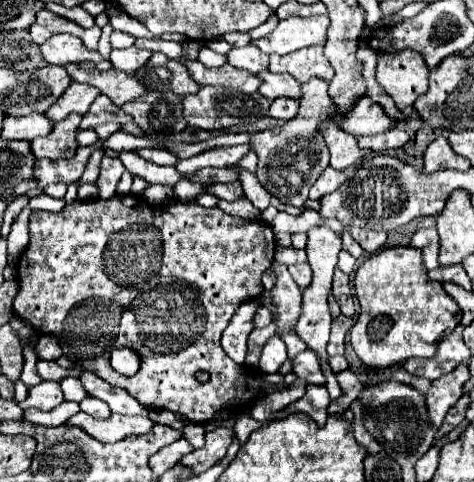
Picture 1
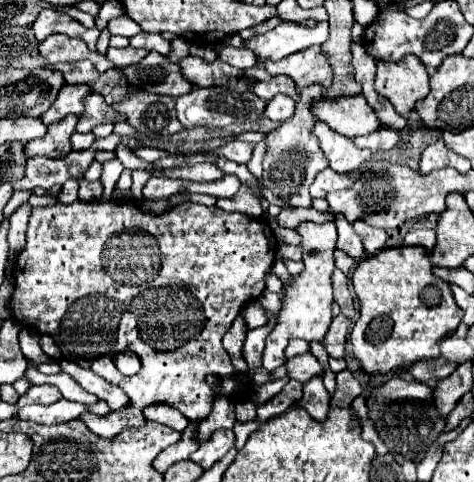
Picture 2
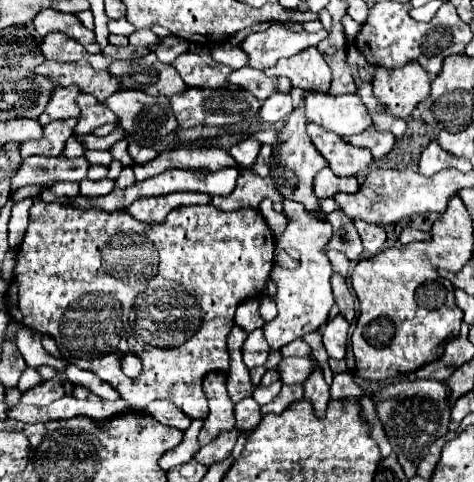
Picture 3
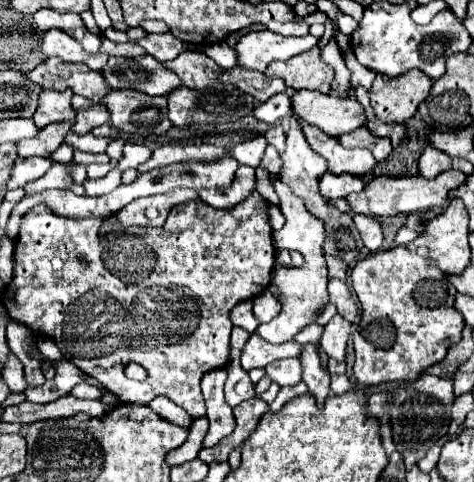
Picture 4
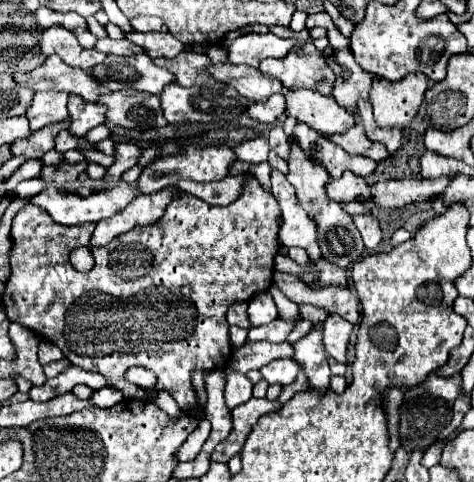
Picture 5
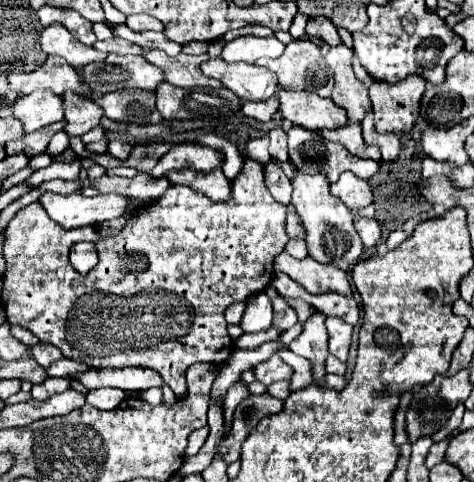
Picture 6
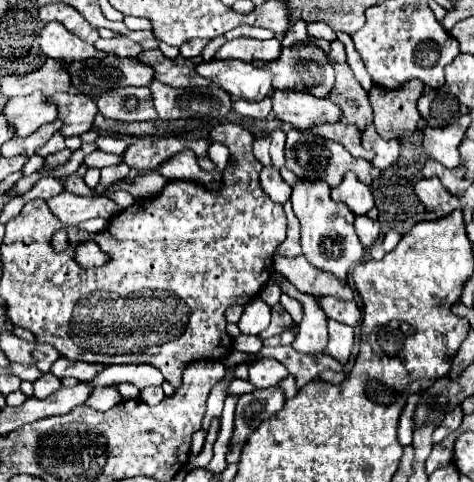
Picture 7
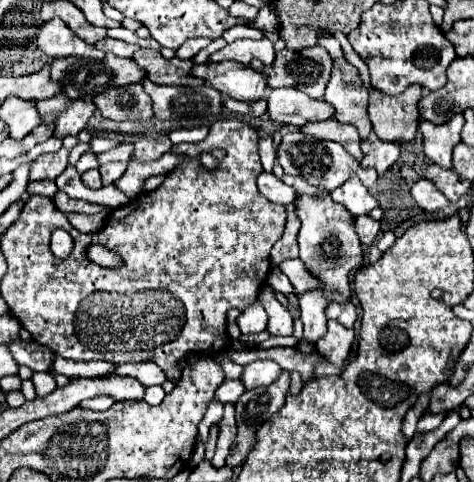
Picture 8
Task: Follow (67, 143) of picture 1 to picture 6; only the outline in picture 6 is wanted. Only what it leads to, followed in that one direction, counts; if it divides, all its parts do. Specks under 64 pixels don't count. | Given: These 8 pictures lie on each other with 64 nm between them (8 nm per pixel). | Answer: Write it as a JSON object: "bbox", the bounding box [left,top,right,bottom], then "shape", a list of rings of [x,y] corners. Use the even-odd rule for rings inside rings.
{"bbox":[6,120,64,158],"shape":[[[62,120],[62,122],[56,122],[56,124],[52,124],[52,126],[44,126],[44,128],[36,130],[36,132],[32,132],[32,134],[26,134],[26,136],[22,136],[22,138],[16,140],[16,142],[8,142],[8,144],[6,144],[6,154],[12,156],[12,154],[24,152],[24,154],[30,156],[30,158],[36,156],[36,154],[42,154],[42,152],[46,152],[48,142],[52,140],[52,136],[54,136],[56,132],[60,132],[62,128],[64,128],[64,120]]]}

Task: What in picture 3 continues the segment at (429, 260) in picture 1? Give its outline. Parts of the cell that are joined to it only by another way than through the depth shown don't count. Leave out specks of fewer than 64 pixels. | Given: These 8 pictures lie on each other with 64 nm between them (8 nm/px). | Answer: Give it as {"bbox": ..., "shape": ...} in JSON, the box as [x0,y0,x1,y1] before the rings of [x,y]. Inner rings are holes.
{"bbox":[400,228,432,244],"shape":[[[406,228],[400,236],[400,242],[402,244],[410,244],[410,242],[420,242],[420,240],[430,240],[432,234],[430,232],[420,232],[416,228]]]}

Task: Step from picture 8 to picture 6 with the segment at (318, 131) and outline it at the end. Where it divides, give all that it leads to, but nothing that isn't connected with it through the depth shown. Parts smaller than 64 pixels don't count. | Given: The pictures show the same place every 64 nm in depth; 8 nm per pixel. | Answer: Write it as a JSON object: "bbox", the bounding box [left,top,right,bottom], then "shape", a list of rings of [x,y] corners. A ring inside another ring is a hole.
{"bbox":[320,122,380,160],"shape":[[[350,122],[338,130],[320,130],[320,134],[326,140],[340,142],[350,154],[362,156],[362,158],[374,158],[380,160],[380,150],[376,146],[366,146],[362,138],[362,128],[358,122]]]}

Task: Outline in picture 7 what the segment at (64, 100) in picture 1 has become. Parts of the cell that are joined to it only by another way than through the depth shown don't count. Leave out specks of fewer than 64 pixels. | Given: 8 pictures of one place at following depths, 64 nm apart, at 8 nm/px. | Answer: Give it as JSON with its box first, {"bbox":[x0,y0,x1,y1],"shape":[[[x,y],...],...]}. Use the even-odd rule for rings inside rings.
{"bbox":[4,92,58,136],"shape":[[[34,92],[24,98],[10,98],[4,108],[4,116],[16,126],[18,136],[28,136],[40,126],[54,122],[58,118],[58,110],[48,96],[44,96],[42,92]]]}

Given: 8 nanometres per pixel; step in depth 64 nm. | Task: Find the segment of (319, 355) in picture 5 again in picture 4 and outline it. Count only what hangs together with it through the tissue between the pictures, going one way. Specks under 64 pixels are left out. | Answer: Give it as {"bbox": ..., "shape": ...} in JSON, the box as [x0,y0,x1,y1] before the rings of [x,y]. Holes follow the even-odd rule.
{"bbox":[300,344,330,408],"shape":[[[306,344],[300,360],[302,360],[302,366],[304,366],[304,378],[302,378],[304,384],[308,386],[308,392],[316,398],[318,408],[324,408],[324,400],[330,396],[330,376],[322,368],[316,346]]]}

